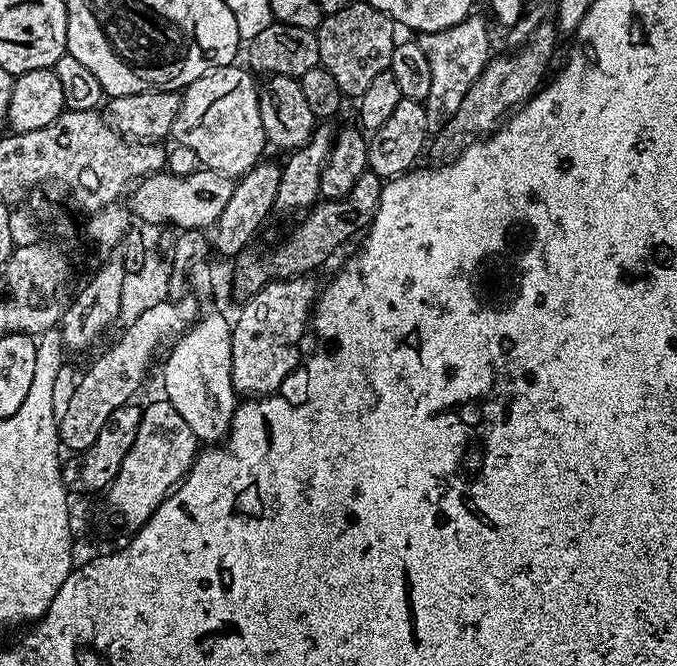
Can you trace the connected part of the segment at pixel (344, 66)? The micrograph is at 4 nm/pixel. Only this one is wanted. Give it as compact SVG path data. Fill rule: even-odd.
M353 2L342 10L325 15L323 22L315 31L320 64L334 78L334 82L338 82L345 97L358 98L366 90L370 90L370 82L374 82L378 74L391 69L392 55L398 43L395 30L397 31L392 19L367 2Z

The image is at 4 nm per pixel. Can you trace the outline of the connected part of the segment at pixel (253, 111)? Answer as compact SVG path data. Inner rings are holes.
M244 66L214 68L182 92L171 139L174 138L177 145L194 150L203 167L223 176L239 178L261 163L264 156L266 141L260 113L260 93L258 84L252 79L253 73Z

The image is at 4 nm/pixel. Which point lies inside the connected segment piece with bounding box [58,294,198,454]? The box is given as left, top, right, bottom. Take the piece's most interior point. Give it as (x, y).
(112, 379)

